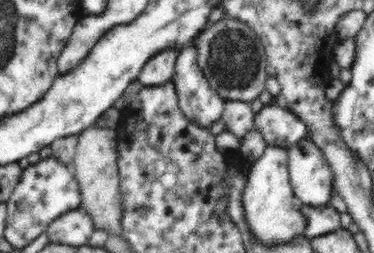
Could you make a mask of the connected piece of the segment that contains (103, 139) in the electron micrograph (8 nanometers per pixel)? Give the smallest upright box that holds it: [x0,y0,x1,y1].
[70,126,121,234]

